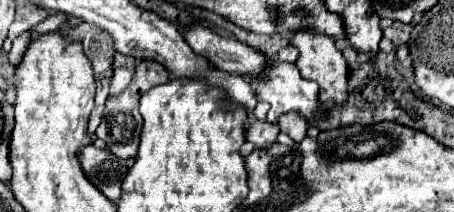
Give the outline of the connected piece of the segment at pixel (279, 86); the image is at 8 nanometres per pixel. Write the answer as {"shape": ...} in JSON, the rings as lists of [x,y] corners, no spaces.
{"shape":[[[269,59],[269,63],[261,71],[261,75],[255,75],[255,79],[251,79],[251,85],[253,85],[257,101],[267,101],[271,105],[271,109],[267,113],[269,123],[277,123],[277,119],[283,113],[289,113],[289,111],[299,111],[309,123],[315,117],[317,119],[325,117],[325,113],[321,109],[321,103],[317,101],[317,83],[309,81],[309,79],[303,79],[299,69],[291,63],[281,63],[277,59]]]}

